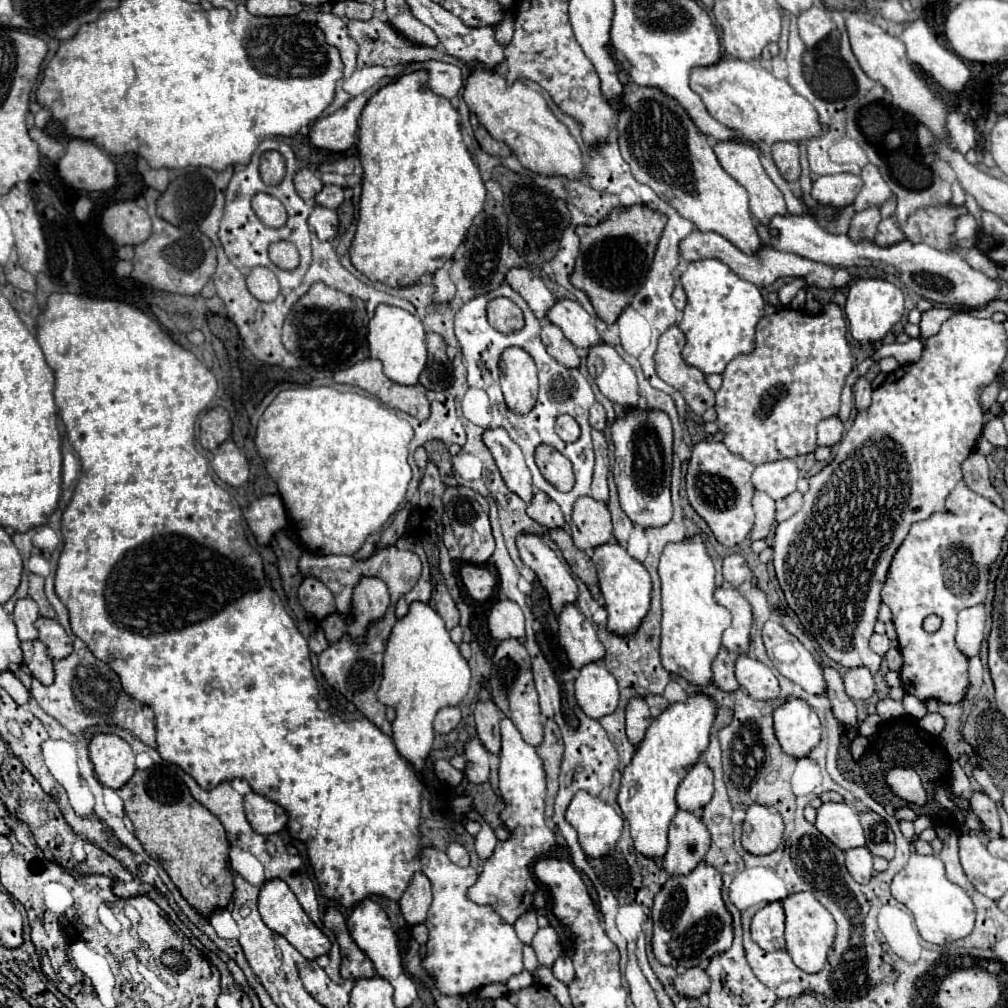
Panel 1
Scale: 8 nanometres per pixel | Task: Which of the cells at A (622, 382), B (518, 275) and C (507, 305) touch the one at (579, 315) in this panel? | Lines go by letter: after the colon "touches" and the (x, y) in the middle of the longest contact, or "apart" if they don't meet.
A: touches (595, 345)
B: touches (551, 306)
C: apart

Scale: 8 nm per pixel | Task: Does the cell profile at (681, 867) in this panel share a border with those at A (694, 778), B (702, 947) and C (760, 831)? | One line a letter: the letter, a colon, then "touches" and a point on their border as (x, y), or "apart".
A: touches (688, 810)
B: touches (688, 873)
C: apart

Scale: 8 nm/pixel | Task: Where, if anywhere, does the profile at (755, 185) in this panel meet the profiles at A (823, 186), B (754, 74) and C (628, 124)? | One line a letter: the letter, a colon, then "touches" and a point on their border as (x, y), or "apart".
A: apart
B: touches (771, 178)
C: touches (735, 181)

